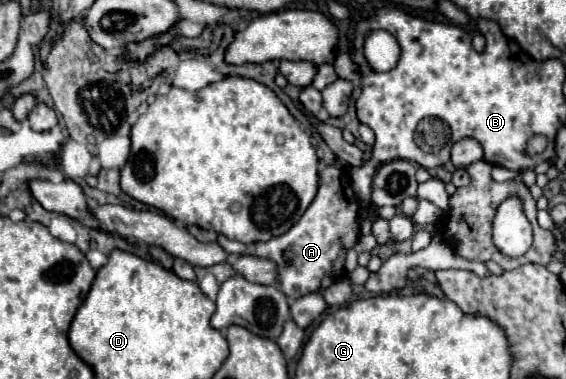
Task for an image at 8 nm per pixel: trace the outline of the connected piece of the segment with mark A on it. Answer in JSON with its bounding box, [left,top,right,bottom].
[252,164,360,298]

